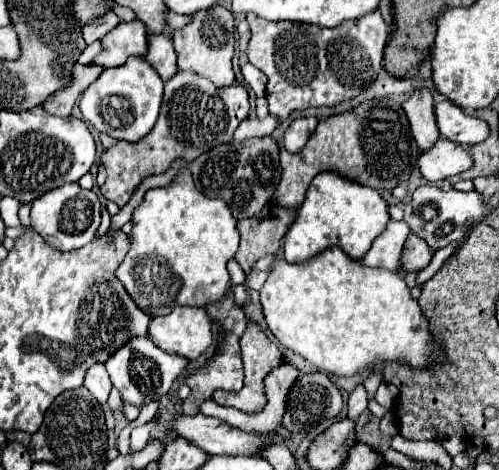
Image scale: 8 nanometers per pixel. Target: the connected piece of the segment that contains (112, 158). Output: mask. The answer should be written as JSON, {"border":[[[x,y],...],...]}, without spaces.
{"border":[[[178,71],[164,85],[164,101],[154,129],[136,143],[118,141],[114,149],[104,151],[100,163],[106,165],[108,179],[100,187],[102,195],[108,201],[114,201],[118,207],[124,207],[146,177],[164,173],[176,159],[194,161],[202,153],[208,153],[210,149],[228,143],[236,127],[248,117],[248,111],[250,101],[242,85],[218,89],[196,73]]]}

